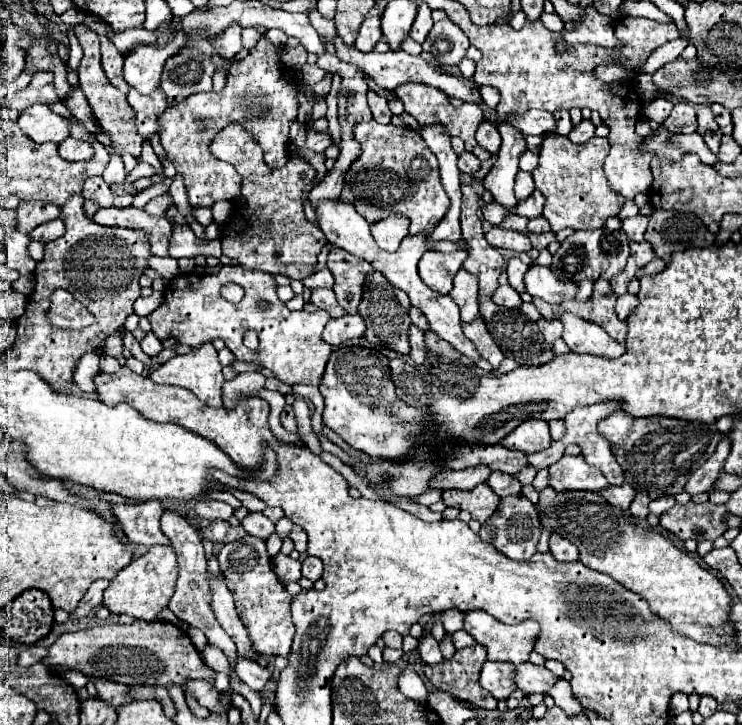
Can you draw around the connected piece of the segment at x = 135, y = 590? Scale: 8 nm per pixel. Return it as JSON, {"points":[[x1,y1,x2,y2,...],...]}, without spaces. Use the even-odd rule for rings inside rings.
{"points":[[155,544,149,546,149,550,137,558,131,560,127,568,123,568,105,590,103,604,115,612,115,614,129,614,133,618,153,622,159,610,167,606,175,592,175,580,177,580,177,560,175,552,171,550,171,544]]}

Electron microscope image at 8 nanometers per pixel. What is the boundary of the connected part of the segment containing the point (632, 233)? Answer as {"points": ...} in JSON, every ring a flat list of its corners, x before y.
{"points":[[637,214,633,218,623,220,623,226,621,226,621,230,627,234,627,238,637,240,637,242,643,240,645,228,647,228,647,216,643,216,643,214]]}

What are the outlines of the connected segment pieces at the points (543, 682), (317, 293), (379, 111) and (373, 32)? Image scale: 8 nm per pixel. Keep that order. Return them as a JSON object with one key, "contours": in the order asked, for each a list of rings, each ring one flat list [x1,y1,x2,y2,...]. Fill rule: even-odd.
{"contours":[[[521,662,515,666,515,684,521,688,527,696,529,694,545,694,551,688,551,682,555,682,557,676,553,676,545,666,537,666,531,662]],[[315,288,315,290,311,290,311,302,317,308,329,312,331,318,339,318,339,316,345,314,343,308,337,304,337,298,335,298,333,290,329,290,329,288]],[[369,90,367,100,369,100,369,108,373,112,373,120,377,120,379,124,389,124,393,114,391,114,391,110,387,106,387,98,383,98,383,96,375,94,373,90]],[[369,16,363,20,359,34,355,38,355,48,361,52,371,52,375,48,375,44,381,40,381,18,377,16]]]}

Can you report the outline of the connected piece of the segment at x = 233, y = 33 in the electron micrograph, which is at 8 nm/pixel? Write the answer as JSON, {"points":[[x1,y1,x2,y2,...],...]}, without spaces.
{"points":[[233,24,223,32,223,38,217,42,217,50,223,58,233,58,241,50,241,26]]}

